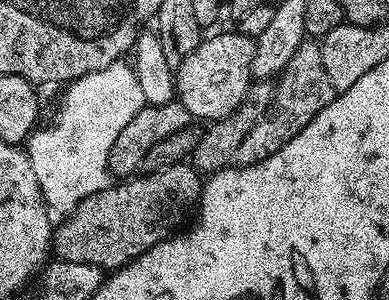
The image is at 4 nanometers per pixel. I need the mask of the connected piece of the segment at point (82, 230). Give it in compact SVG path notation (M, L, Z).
M188 161L165 171L140 173L127 181L113 182L63 216L64 224L61 227L59 224L54 231L55 254L66 263L85 263L101 269L122 268L169 238L172 227L193 214L201 190L201 172Z

